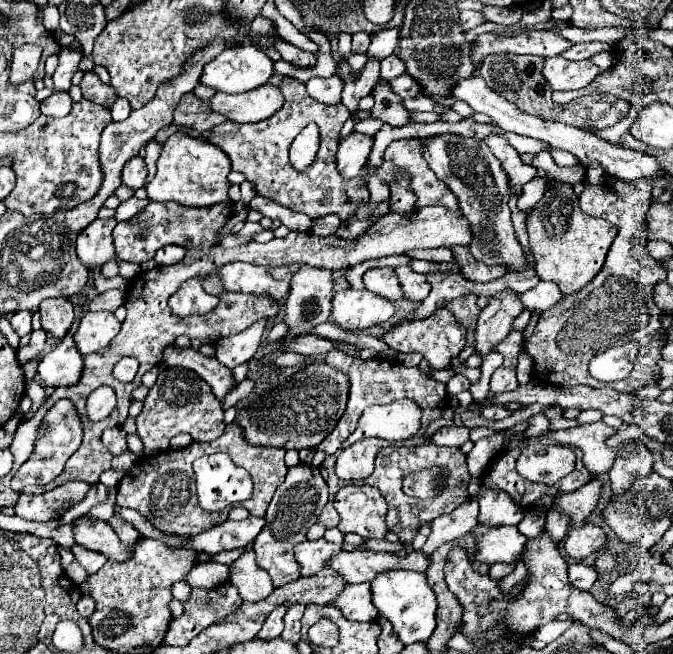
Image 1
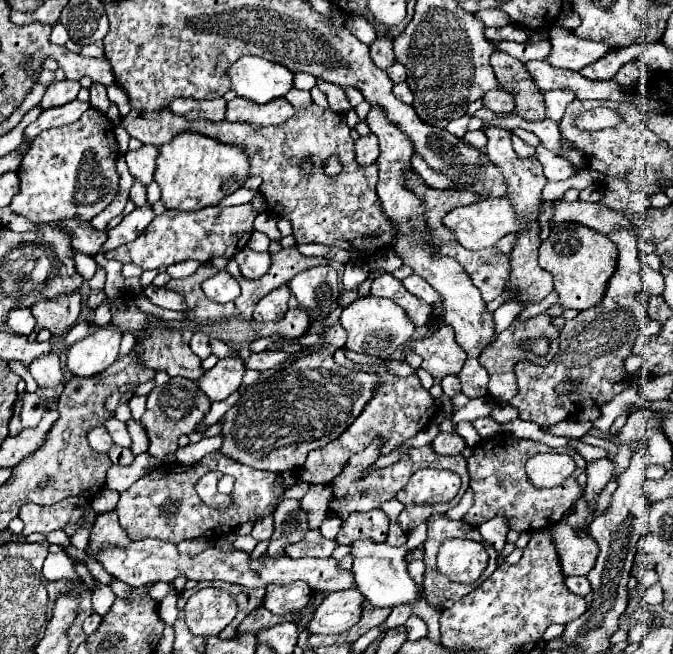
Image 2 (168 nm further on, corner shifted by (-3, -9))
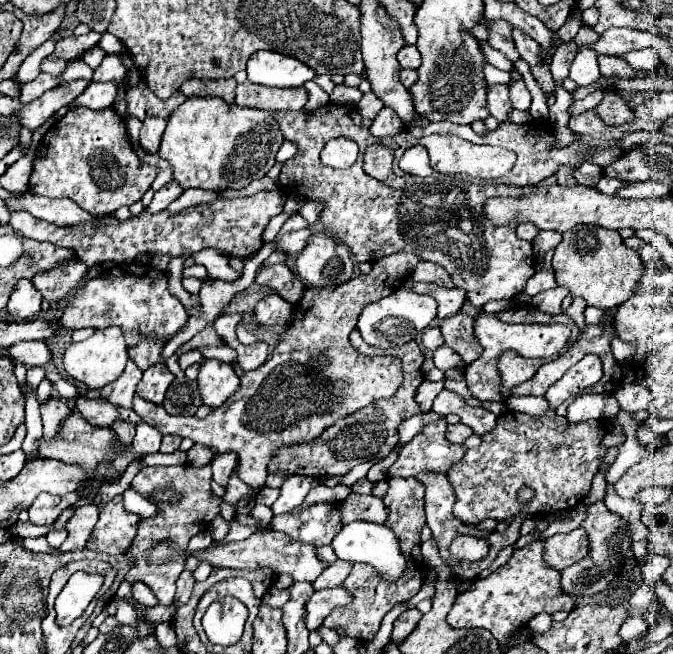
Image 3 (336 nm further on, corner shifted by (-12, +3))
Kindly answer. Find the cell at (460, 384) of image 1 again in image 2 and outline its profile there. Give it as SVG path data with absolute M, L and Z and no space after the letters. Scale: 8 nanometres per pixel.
M445 376L445 378L441 380L441 388L443 388L443 394L445 394L447 398L453 398L453 396L461 394L461 382L459 382L457 376Z

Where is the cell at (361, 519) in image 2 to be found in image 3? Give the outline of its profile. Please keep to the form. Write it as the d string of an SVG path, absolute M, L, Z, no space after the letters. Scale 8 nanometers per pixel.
M348 494L340 504L342 512L342 524L348 524L352 520L366 520L382 524L388 516L388 508L384 508L384 502L376 496L362 496L362 494Z

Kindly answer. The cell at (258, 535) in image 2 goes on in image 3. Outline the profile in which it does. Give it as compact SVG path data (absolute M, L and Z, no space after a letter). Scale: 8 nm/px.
M290 476L284 480L282 484L282 494L280 498L272 504L272 510L274 514L286 514L294 508L298 508L306 494L312 490L312 486L320 484L320 478L310 478L310 476Z

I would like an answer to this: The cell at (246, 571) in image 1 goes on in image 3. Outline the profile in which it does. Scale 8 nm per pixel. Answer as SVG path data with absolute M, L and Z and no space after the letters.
M218 516L212 521L210 528L213 540L219 541L224 539L228 534L230 523L224 520L222 516Z

